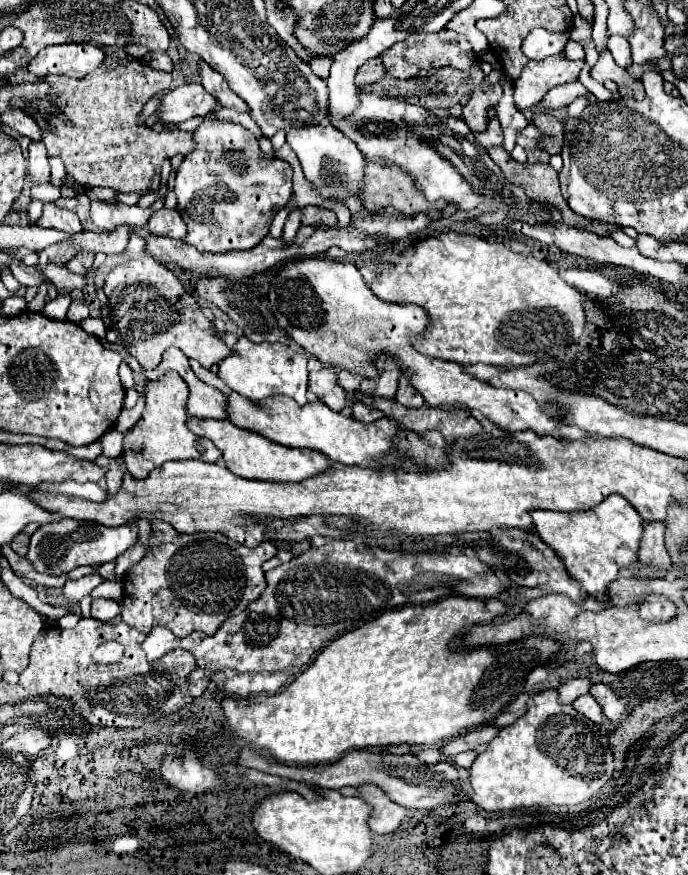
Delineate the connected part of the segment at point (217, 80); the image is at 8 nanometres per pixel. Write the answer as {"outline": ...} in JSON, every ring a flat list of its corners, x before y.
{"outline":[[200,63,200,75,202,75,202,85,204,85,204,89,206,89,212,97,216,97,216,101,218,101,222,107,234,107,236,111,248,113,248,105,246,105,240,97,236,97,236,95,230,91,230,87,228,87,228,83,224,81,224,77,220,77,220,73,216,73,210,65]]}

